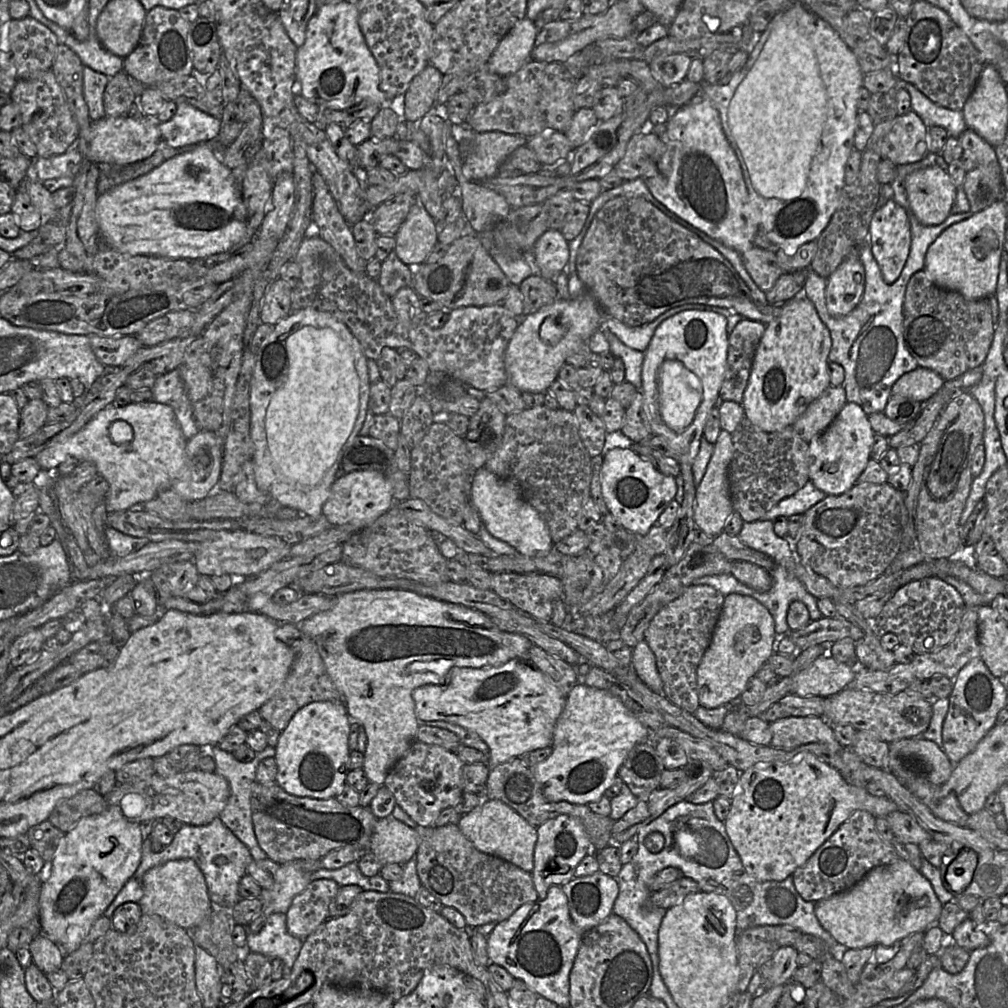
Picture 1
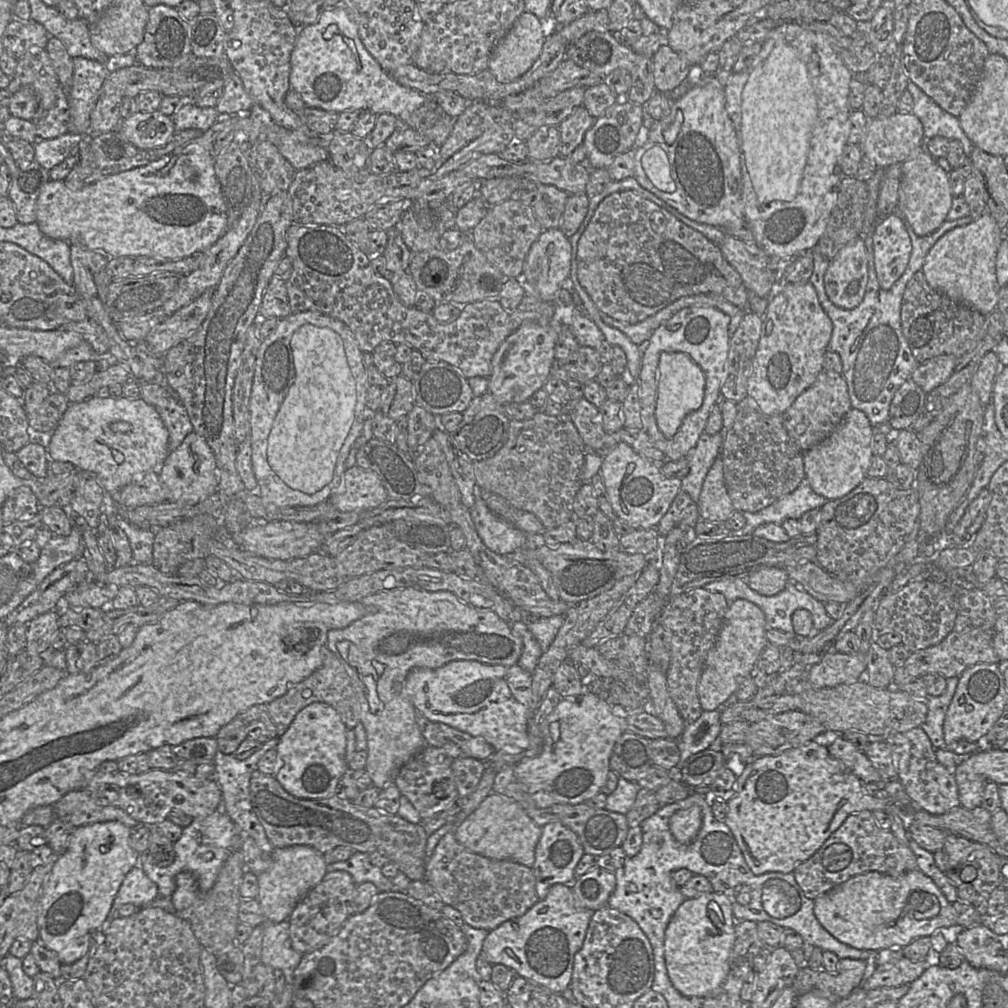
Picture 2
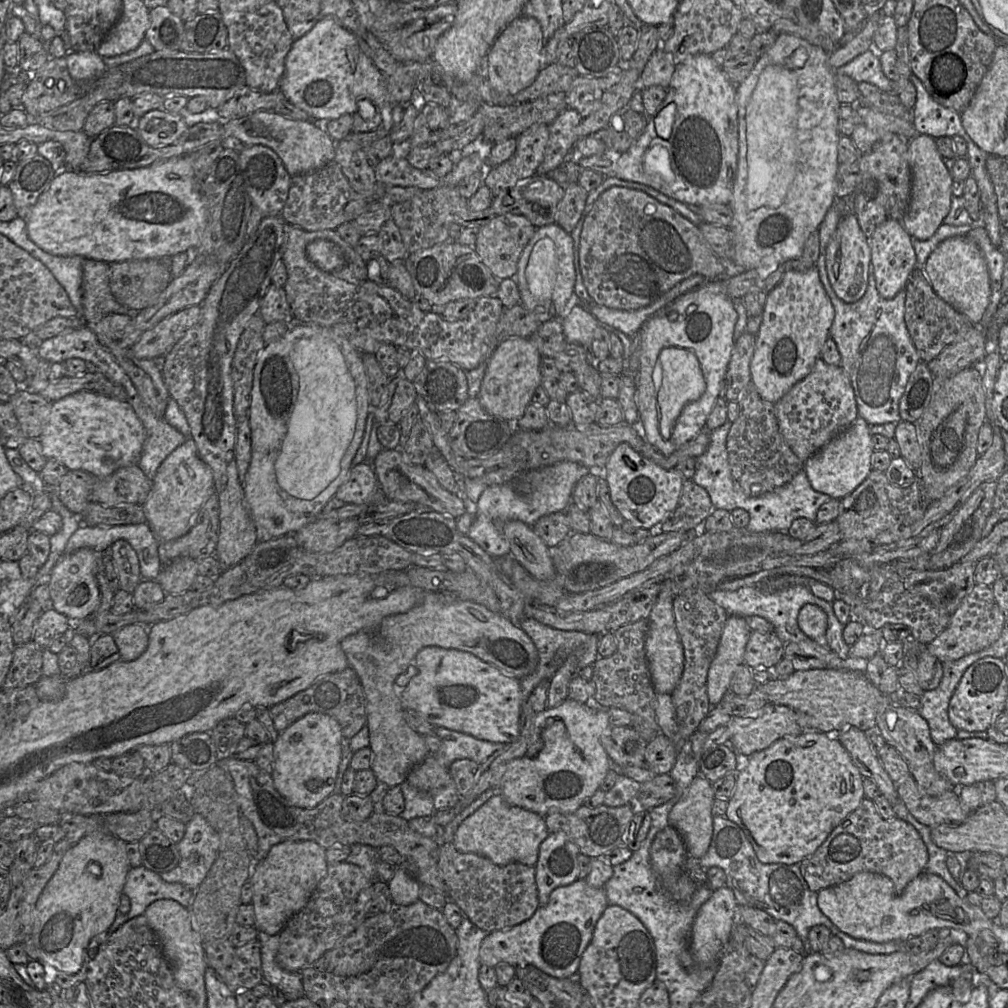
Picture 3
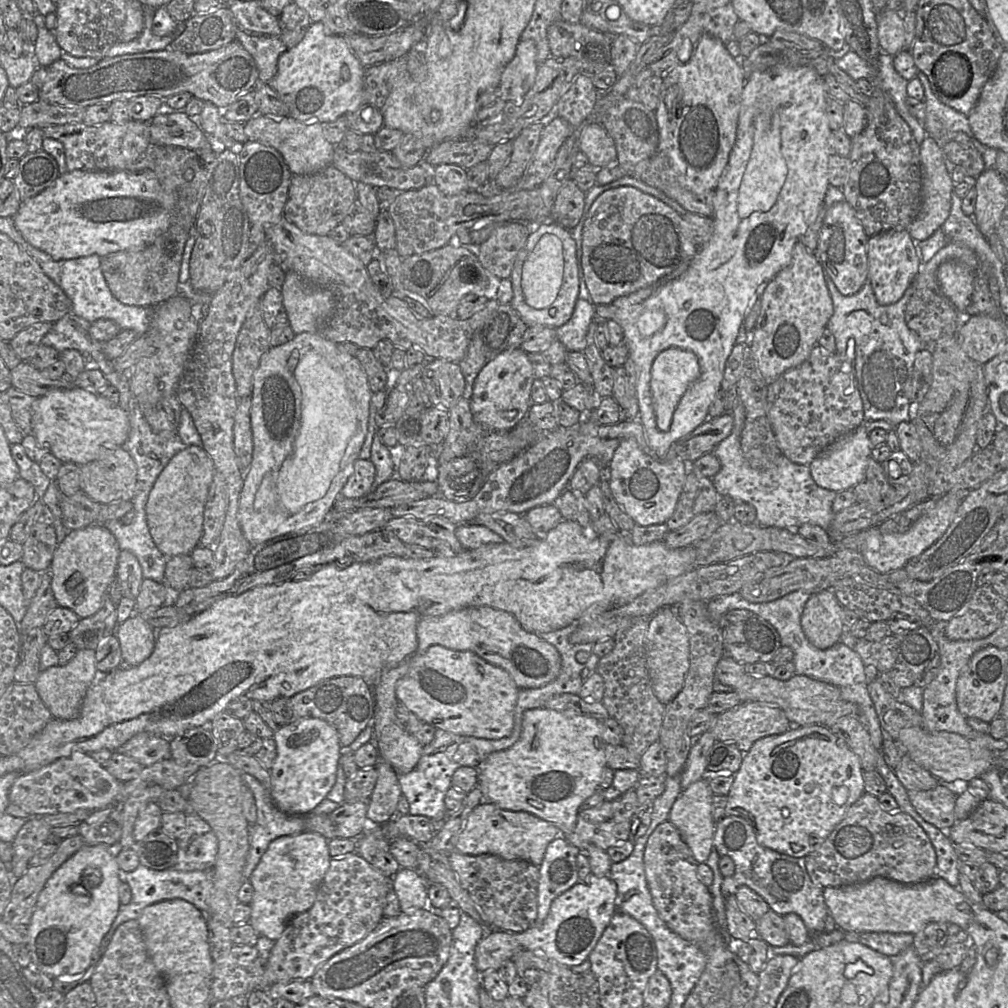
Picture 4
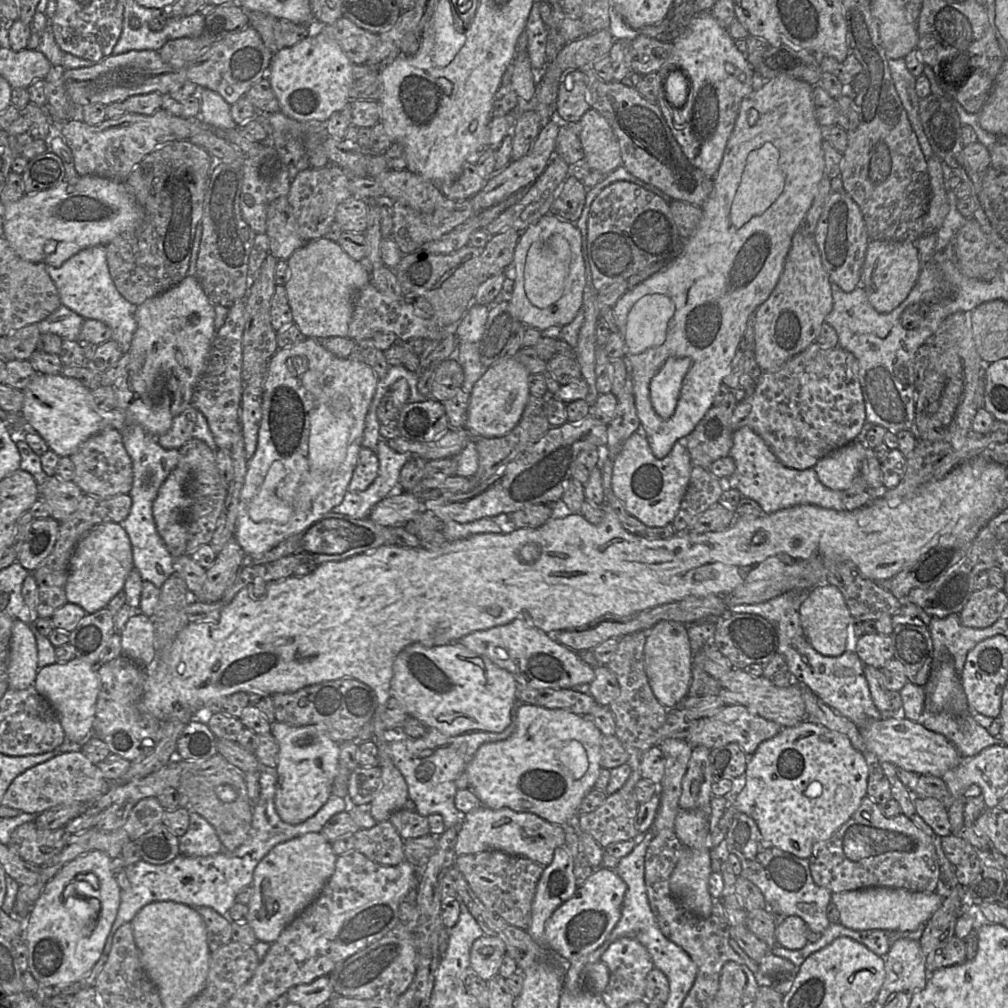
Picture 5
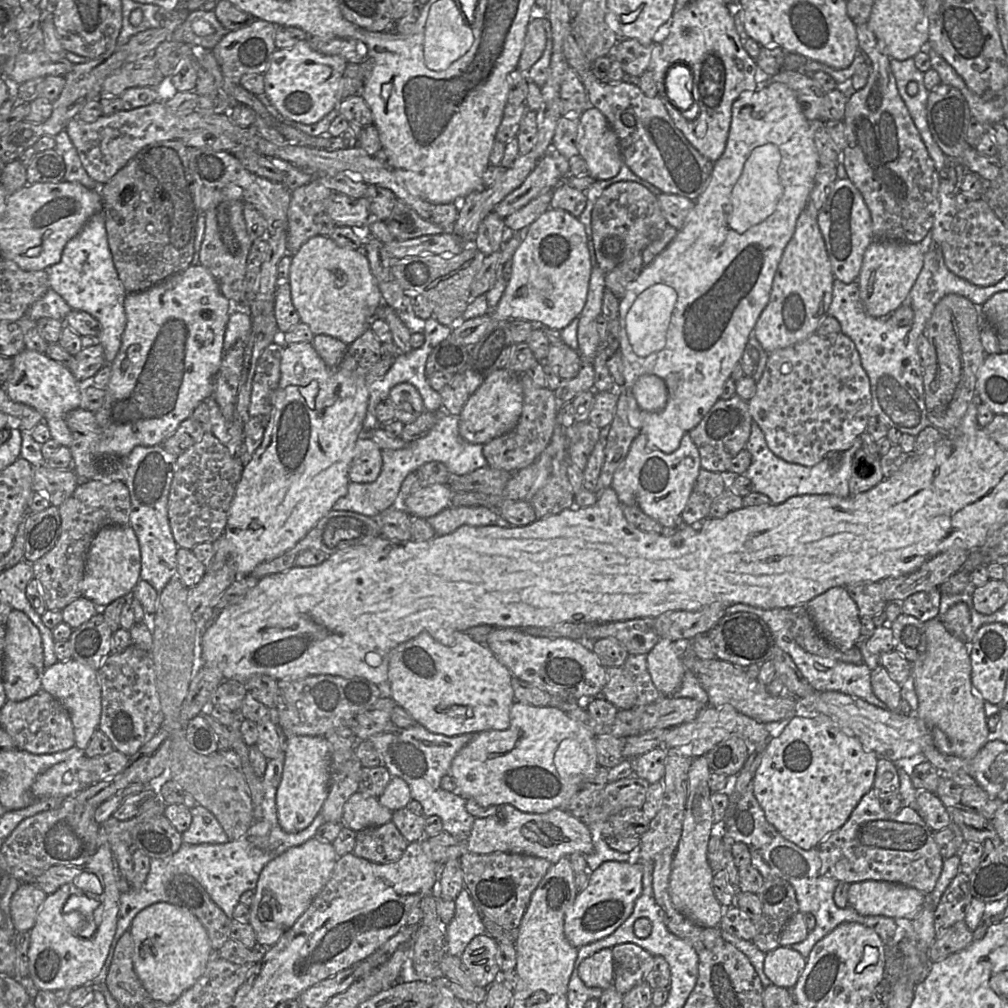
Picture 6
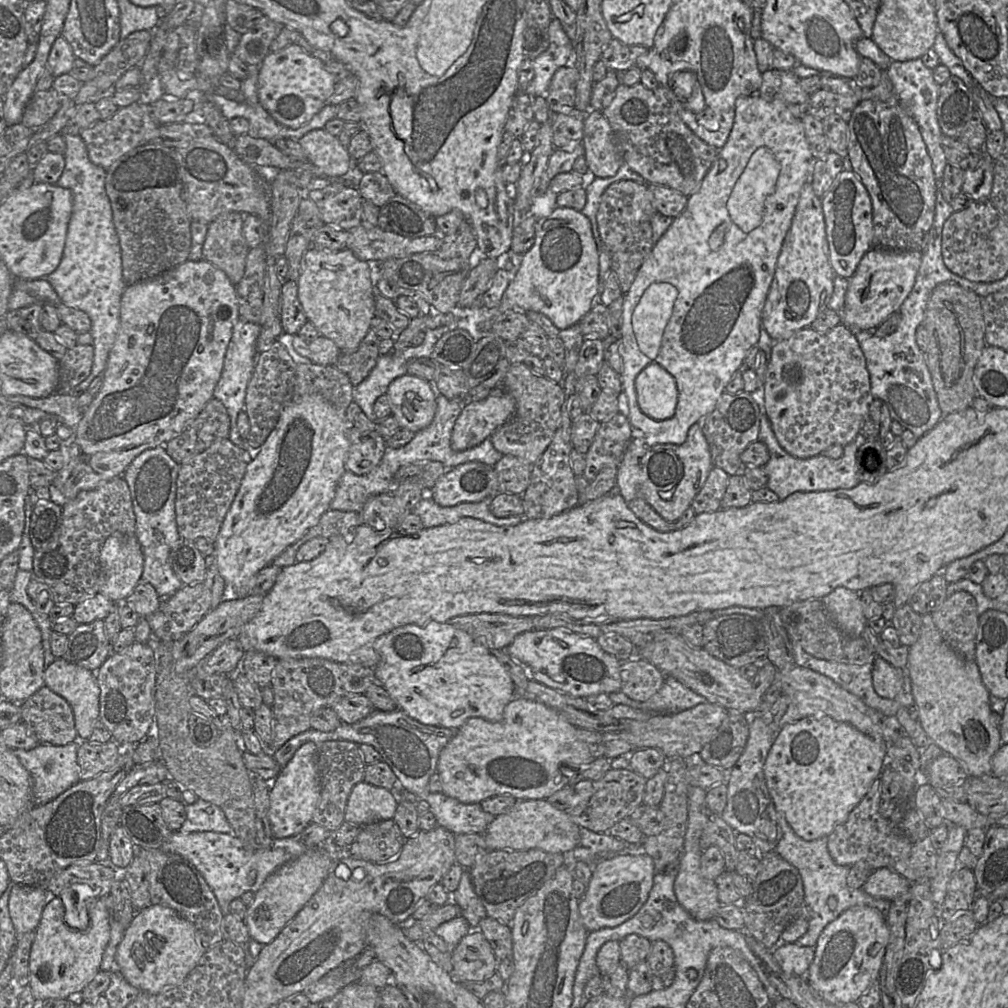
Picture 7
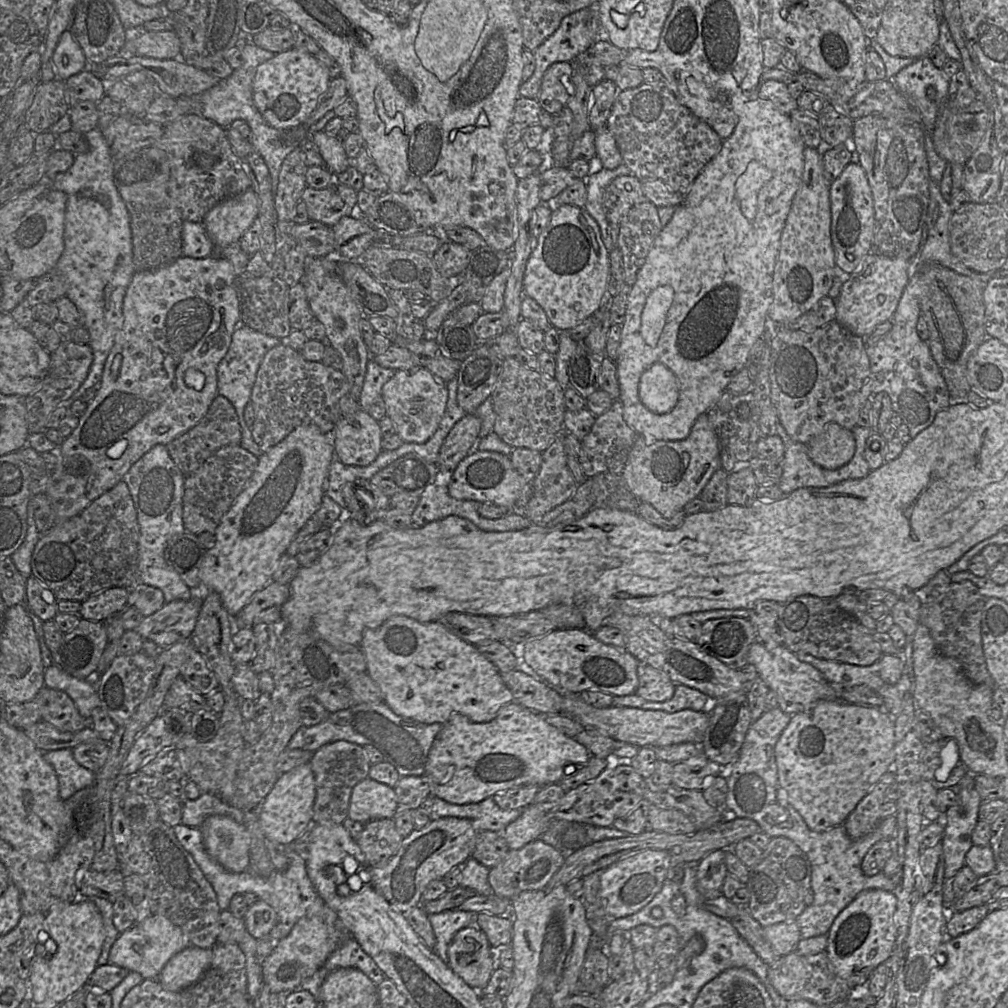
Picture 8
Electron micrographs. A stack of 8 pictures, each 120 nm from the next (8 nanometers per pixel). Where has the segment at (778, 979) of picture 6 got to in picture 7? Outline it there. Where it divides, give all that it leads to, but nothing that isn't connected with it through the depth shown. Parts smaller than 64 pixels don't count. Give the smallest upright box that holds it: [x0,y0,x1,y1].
[772,944,815,976]

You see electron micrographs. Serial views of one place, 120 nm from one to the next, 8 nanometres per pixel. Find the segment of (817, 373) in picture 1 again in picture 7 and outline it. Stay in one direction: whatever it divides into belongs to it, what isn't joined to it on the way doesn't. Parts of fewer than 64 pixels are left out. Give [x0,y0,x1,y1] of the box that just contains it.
[761,181,835,341]

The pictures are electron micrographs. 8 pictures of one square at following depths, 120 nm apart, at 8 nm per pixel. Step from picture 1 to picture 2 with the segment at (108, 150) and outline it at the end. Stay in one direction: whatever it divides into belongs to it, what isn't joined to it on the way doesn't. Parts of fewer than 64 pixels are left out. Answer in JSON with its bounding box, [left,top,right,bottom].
[117,110,176,149]

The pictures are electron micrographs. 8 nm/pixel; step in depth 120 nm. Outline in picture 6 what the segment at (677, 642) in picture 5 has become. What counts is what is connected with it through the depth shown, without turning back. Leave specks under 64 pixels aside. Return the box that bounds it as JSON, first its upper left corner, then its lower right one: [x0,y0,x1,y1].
[647,639,686,696]

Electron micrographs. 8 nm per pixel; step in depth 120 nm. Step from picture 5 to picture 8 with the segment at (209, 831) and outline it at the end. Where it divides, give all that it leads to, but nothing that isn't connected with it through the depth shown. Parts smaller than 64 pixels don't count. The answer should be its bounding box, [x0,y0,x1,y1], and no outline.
[180,793,245,828]

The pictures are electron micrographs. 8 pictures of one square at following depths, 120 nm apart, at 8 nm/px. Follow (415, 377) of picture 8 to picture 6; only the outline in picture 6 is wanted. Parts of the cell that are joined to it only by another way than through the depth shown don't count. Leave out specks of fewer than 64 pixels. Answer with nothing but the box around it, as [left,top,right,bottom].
[389,383,426,425]

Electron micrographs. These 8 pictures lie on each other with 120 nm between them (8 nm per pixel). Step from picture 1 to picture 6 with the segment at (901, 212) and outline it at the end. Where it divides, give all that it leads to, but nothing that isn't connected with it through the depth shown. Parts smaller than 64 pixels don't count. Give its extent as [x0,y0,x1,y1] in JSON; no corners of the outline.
[857,241,924,316]

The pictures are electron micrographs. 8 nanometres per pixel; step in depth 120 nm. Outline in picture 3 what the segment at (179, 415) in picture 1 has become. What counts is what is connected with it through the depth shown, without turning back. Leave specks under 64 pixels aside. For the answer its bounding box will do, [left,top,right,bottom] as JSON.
[127,396,186,481]

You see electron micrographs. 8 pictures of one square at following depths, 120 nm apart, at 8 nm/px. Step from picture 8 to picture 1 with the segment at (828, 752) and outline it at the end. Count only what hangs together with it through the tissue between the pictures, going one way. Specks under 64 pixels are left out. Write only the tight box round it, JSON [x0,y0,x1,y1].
[724,752,898,881]

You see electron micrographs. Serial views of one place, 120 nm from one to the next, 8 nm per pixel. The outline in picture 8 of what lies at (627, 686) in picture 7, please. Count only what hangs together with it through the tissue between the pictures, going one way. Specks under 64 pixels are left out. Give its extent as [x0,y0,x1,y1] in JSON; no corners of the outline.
[635,663,676,702]

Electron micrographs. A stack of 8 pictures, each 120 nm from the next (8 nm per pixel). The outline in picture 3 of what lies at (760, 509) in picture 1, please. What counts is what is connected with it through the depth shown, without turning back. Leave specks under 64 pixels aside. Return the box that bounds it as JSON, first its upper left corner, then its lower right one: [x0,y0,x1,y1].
[726,381,804,497]

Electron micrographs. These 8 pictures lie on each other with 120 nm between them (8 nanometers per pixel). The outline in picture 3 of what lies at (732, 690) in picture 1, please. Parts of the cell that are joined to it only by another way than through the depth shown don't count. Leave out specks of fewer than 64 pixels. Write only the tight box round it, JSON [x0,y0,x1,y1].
[707,616,751,706]

